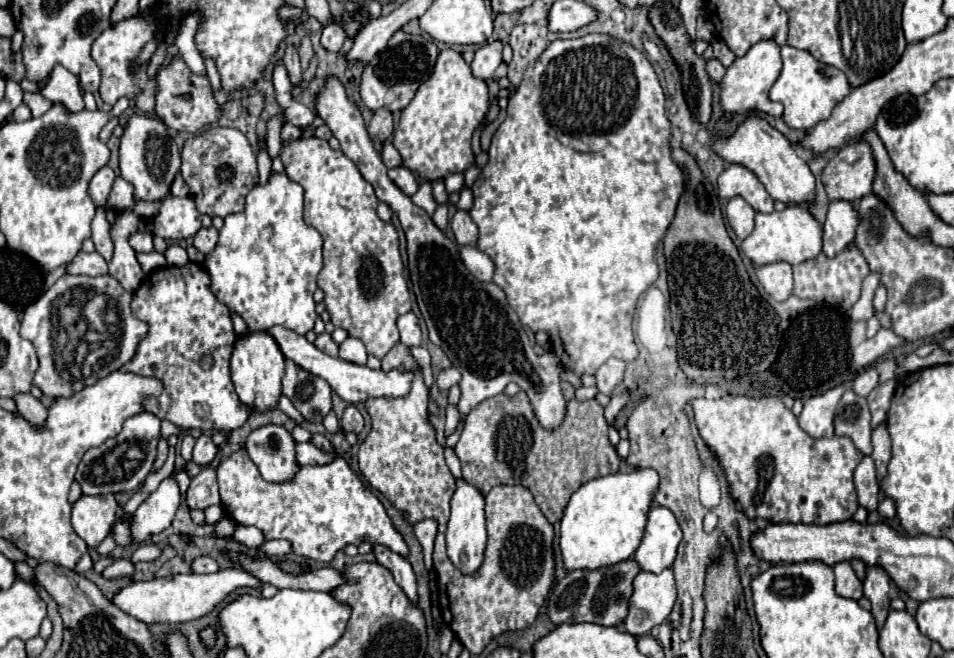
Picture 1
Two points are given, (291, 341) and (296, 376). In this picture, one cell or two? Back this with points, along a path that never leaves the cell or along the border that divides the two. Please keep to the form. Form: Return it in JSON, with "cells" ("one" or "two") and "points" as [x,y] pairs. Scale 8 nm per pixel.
{"cells":"two","points":[[285,358],[295,361],[296,365],[299,365],[302,369],[308,370],[310,373],[327,381],[333,392]]}

